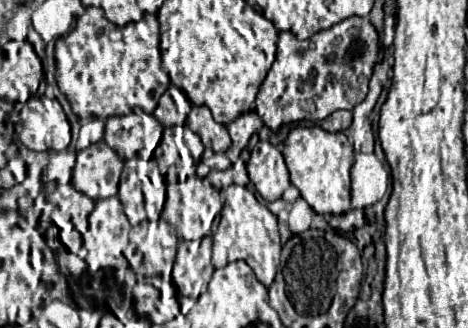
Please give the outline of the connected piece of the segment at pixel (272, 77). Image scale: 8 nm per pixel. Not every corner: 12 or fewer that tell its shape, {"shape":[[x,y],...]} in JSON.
{"shape":[[366,17],[280,33],[256,95],[272,131],[354,109],[380,39]]}

